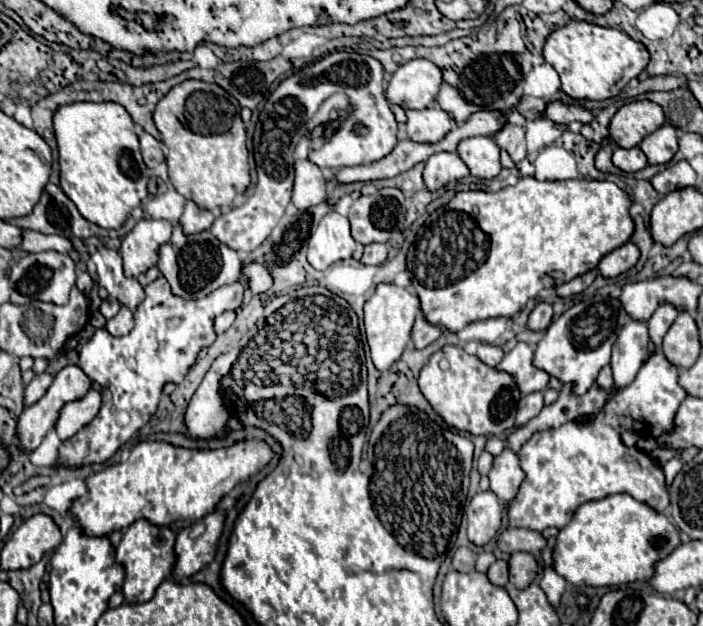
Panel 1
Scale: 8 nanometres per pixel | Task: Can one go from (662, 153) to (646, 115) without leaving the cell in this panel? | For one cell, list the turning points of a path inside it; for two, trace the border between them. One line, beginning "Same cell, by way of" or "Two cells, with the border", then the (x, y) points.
Two cells, with the border (639, 146), (647, 135), (659, 129), (666, 122)

